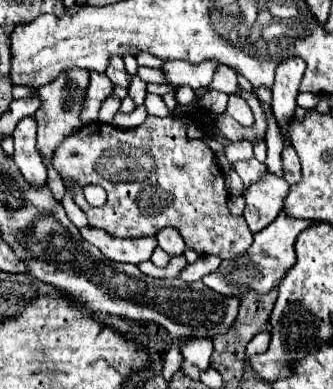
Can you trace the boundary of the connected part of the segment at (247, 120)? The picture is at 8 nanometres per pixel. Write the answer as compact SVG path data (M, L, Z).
M230 94L226 112L228 112L236 122L240 122L242 126L252 126L252 124L254 124L254 114L252 114L250 106L248 106L238 94Z

